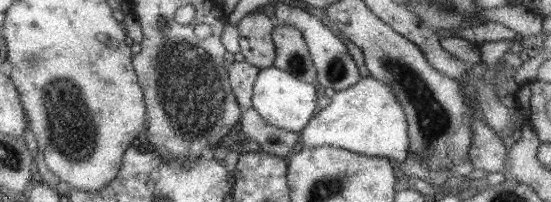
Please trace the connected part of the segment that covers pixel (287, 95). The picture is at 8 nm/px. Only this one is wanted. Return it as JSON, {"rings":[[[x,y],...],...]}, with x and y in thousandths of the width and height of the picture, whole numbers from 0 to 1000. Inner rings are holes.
{"rings":[[[497,332],[470,337],[459,416],[454,515],[485,614],[543,658],[577,550],[572,450],[572,421],[546,406],[514,347],[503,347]]]}

